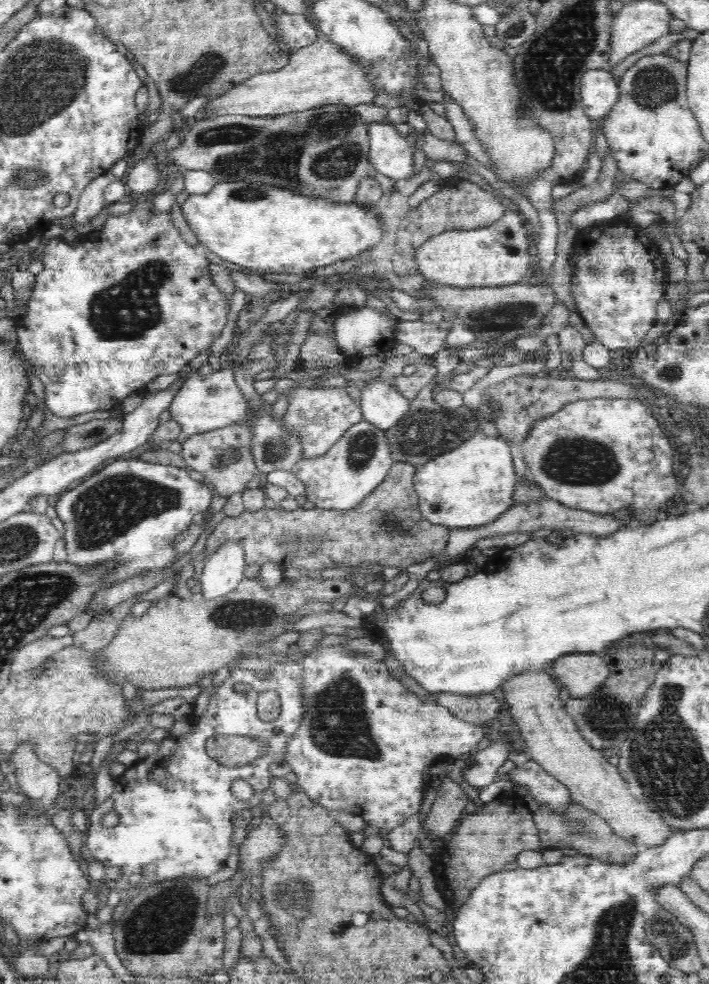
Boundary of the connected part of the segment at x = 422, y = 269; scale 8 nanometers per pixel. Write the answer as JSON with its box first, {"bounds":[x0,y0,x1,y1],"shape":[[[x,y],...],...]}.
{"bounds":[413,210,533,288],"shape":[[[506,210],[505,214],[490,226],[472,230],[449,229],[420,244],[413,265],[428,281],[462,288],[504,286],[526,281],[533,269],[533,256],[530,256],[532,238],[528,232],[529,228],[526,228],[526,221],[524,217],[520,218],[518,211]]]}

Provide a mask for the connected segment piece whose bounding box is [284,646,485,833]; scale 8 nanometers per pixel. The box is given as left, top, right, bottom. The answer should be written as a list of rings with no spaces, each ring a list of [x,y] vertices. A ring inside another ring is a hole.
[[[316,647],[312,654],[306,655],[302,660],[303,666],[303,702],[305,703],[305,714],[302,716],[299,730],[286,741],[284,751],[284,765],[297,776],[297,784],[317,804],[329,810],[347,811],[354,815],[363,817],[363,821],[381,831],[389,833],[392,828],[400,826],[402,822],[414,816],[419,816],[422,800],[424,800],[427,789],[424,782],[424,768],[428,766],[437,756],[448,755],[459,758],[462,754],[470,753],[479,742],[482,742],[485,732],[483,726],[464,722],[452,715],[448,709],[438,705],[438,701],[422,702],[414,693],[410,693],[398,680],[390,675],[385,663],[381,660],[372,659],[365,655],[358,655],[354,651],[335,647]]]

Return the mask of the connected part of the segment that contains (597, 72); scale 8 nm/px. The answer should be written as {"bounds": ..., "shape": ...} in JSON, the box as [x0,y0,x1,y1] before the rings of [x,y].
{"bounds":[580,67,620,124],"shape":[[[605,67],[588,70],[583,74],[580,96],[585,113],[595,124],[612,110],[620,91],[612,73]]]}

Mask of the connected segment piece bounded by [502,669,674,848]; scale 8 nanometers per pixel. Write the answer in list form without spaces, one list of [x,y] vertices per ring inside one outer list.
[[[548,669],[517,673],[517,676],[509,678],[502,685],[502,694],[506,696],[506,702],[514,712],[512,716],[528,744],[527,754],[548,774],[565,784],[576,803],[603,817],[624,840],[630,840],[639,848],[664,844],[664,840],[668,840],[674,830],[648,806],[634,800],[616,766],[608,763],[601,750],[592,748],[578,733],[575,722],[565,712],[564,704],[558,700],[562,686],[552,682],[550,675]]]

